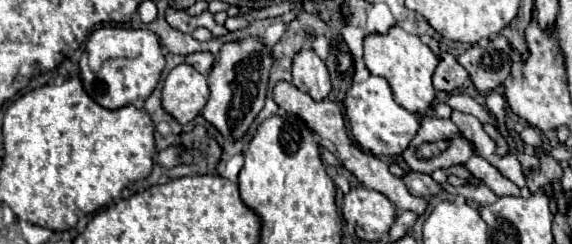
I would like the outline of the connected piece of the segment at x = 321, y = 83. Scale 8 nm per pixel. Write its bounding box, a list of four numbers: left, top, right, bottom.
[292,49,330,99]

